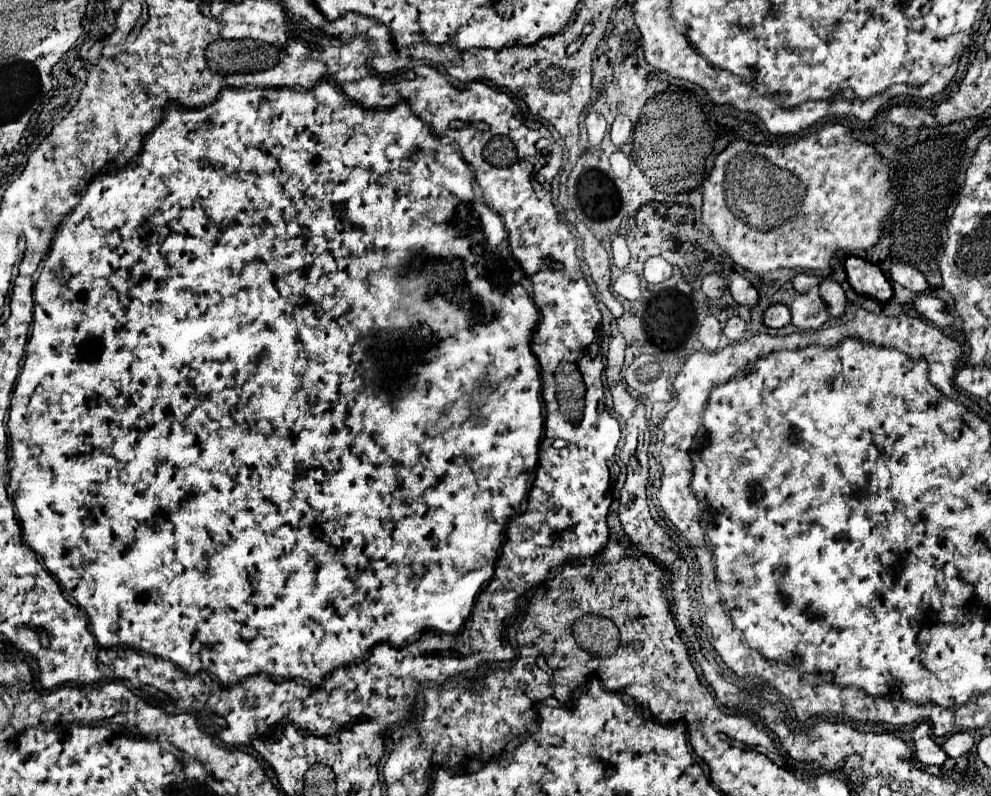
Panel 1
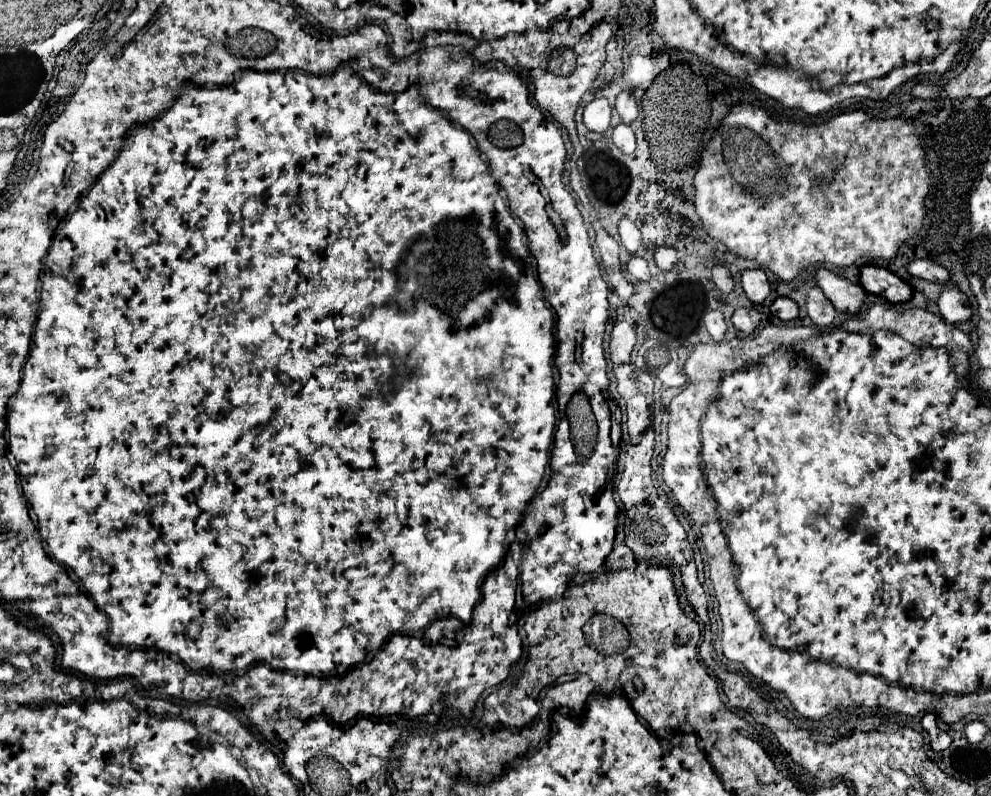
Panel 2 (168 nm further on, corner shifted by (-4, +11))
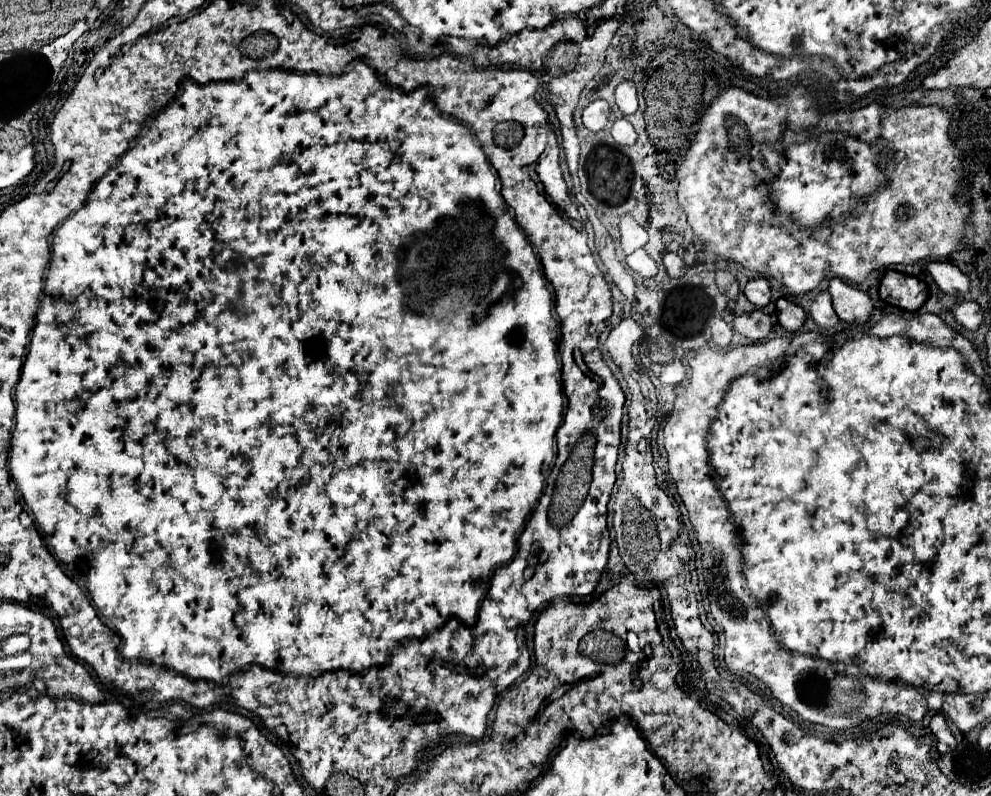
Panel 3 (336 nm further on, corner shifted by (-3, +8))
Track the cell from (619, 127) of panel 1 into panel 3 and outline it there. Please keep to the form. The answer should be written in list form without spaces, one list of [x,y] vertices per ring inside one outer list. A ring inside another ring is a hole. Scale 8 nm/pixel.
[[[622,81],[616,87],[616,105],[622,111],[622,115],[632,115],[638,109],[638,97],[636,97],[636,85],[632,81]]]

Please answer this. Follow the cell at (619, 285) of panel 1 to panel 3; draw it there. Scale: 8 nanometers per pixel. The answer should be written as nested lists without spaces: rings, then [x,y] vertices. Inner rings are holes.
[[[638,249],[638,251],[634,251],[632,255],[628,255],[628,257],[626,257],[626,263],[628,263],[628,267],[630,267],[632,271],[636,271],[636,273],[642,275],[642,277],[654,277],[654,275],[658,273],[656,263],[648,257],[648,253],[646,253],[644,249]]]

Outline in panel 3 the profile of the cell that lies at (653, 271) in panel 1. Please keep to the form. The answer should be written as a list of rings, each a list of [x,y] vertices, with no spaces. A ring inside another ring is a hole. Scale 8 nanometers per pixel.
[[[666,253],[664,259],[662,259],[664,267],[666,267],[666,273],[672,277],[672,279],[678,279],[682,273],[684,273],[684,261],[676,255],[676,253]]]

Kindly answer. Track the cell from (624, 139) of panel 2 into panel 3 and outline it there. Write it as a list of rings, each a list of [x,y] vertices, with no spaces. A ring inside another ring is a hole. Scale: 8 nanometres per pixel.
[[[616,119],[614,125],[612,125],[612,137],[614,137],[614,141],[618,145],[630,147],[636,141],[636,131],[634,131],[634,127],[626,119]]]

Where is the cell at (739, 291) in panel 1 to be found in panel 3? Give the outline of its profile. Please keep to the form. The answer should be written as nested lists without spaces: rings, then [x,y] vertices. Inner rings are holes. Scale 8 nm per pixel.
[[[756,277],[756,279],[750,279],[748,285],[744,287],[744,295],[746,299],[756,305],[756,307],[764,307],[768,305],[770,301],[770,285],[764,277]]]

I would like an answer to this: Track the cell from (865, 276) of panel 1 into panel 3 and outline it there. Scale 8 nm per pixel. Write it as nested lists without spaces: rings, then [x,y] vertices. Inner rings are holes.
[[[886,271],[886,275],[880,279],[878,295],[882,301],[906,309],[916,311],[926,301],[926,285],[918,281],[916,277],[902,275],[898,271]]]

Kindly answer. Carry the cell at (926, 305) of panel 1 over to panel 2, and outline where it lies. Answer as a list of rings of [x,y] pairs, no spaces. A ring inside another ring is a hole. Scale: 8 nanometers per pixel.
[[[949,288],[939,296],[939,310],[949,324],[967,322],[973,316],[967,296],[957,288]]]

